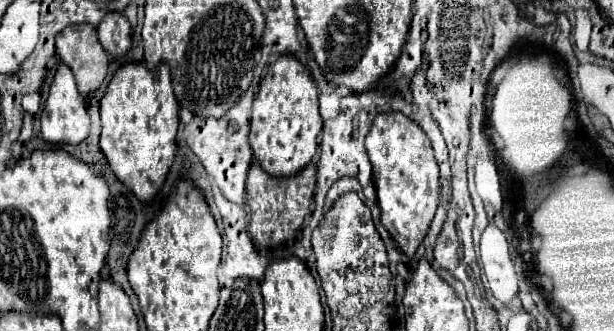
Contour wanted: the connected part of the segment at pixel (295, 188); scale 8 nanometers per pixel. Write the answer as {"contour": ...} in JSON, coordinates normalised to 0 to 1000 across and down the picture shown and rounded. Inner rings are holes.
{"contour":[[[419,483],[409,489],[409,514],[402,532],[402,622],[409,628],[409,659],[406,659],[406,707],[412,725],[425,743],[451,743],[458,731],[477,725],[493,671],[497,653],[507,640],[507,598],[513,586],[513,550],[516,550],[516,502],[500,495],[490,520],[477,532],[441,532],[435,526]]]}

